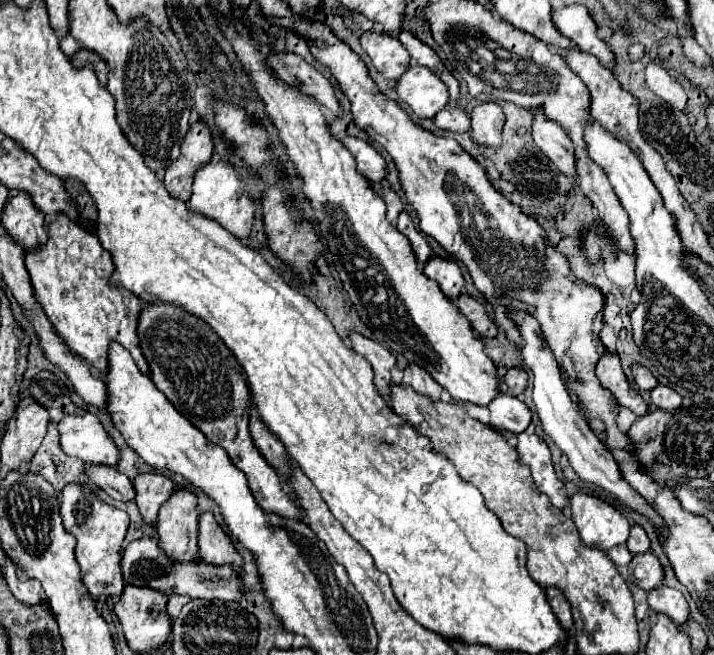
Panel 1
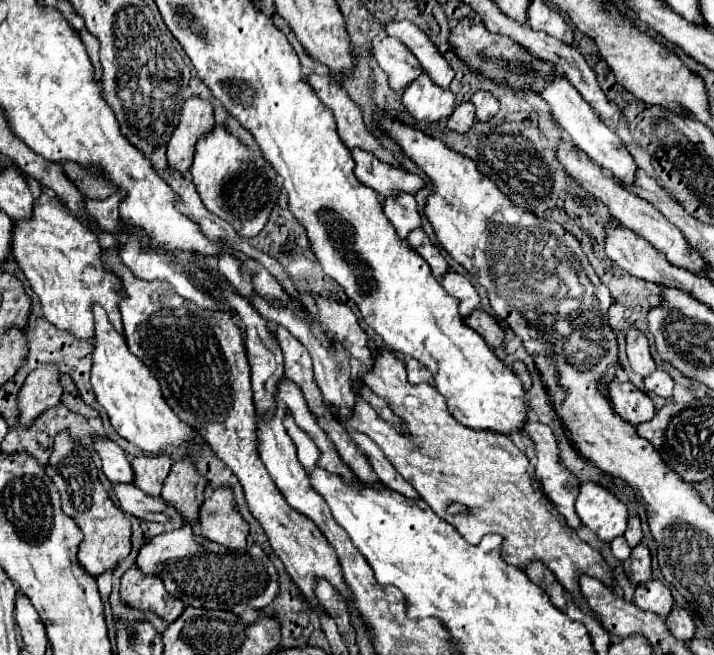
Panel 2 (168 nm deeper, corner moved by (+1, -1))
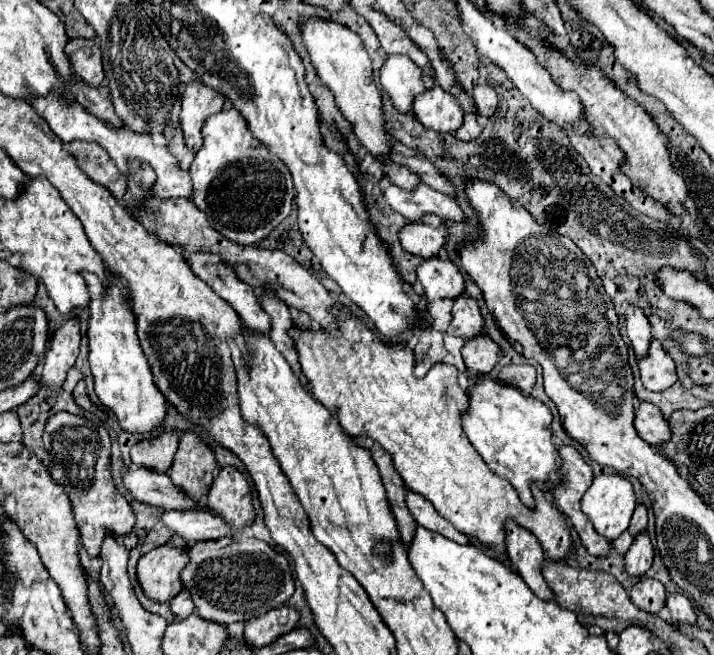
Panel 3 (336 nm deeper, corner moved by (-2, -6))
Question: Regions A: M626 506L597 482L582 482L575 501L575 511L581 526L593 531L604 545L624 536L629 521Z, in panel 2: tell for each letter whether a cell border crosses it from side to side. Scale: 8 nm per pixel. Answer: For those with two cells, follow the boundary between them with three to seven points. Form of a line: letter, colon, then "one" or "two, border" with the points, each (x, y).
A: one

